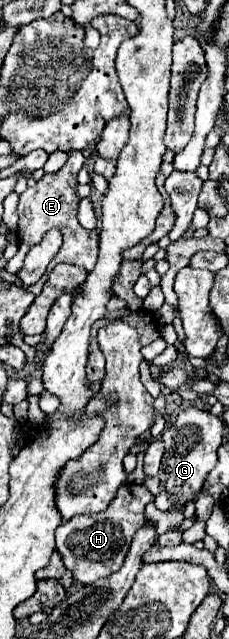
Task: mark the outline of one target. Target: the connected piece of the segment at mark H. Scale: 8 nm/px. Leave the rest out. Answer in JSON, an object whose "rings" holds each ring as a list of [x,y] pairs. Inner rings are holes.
{"rings":[[[125,483],[125,487],[117,491],[113,503],[109,503],[109,507],[103,513],[79,515],[79,517],[69,519],[67,523],[61,523],[61,527],[57,527],[55,531],[57,551],[61,553],[65,567],[73,571],[73,577],[79,583],[89,585],[121,569],[133,535],[147,523],[145,505],[151,501],[153,501],[153,495],[149,493],[145,485]]]}

